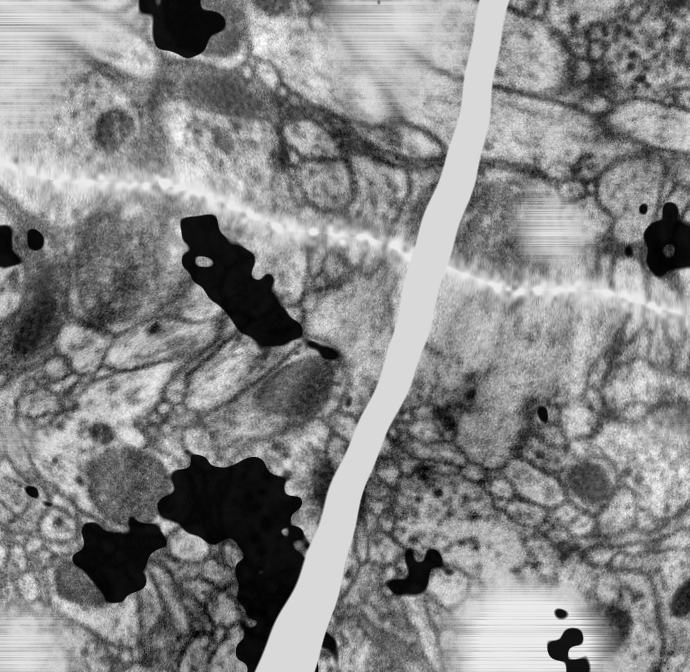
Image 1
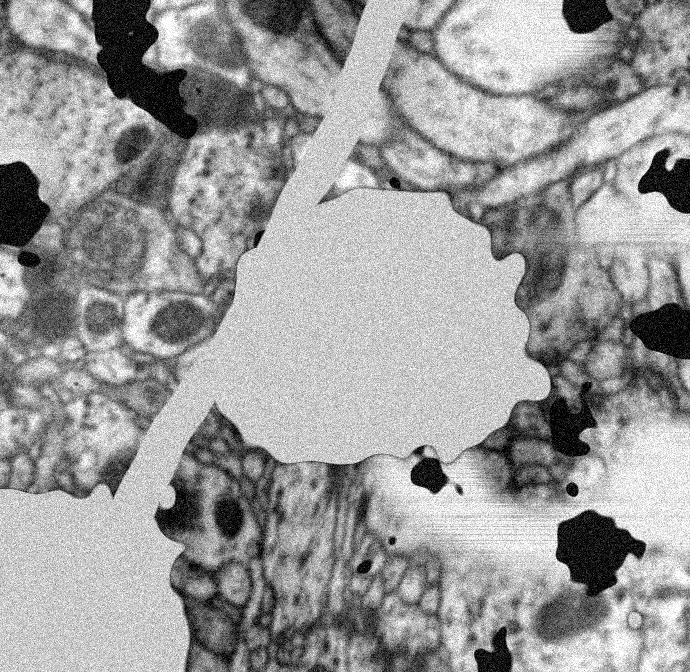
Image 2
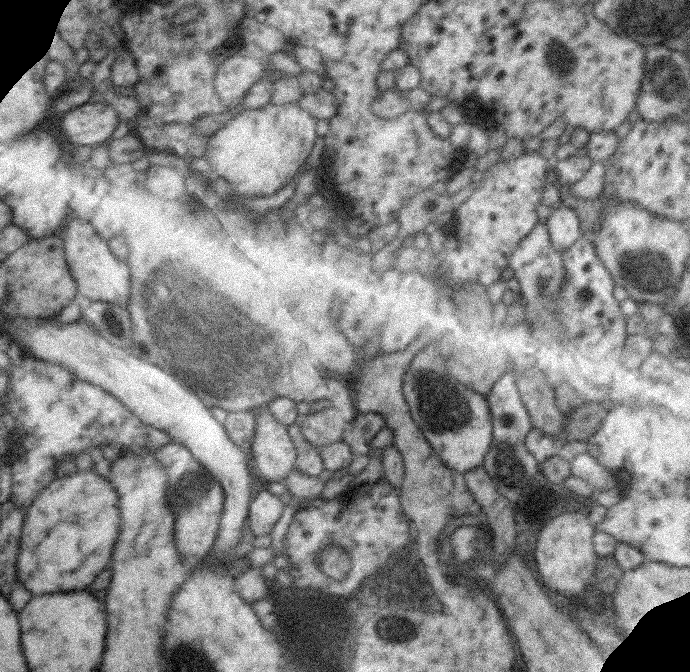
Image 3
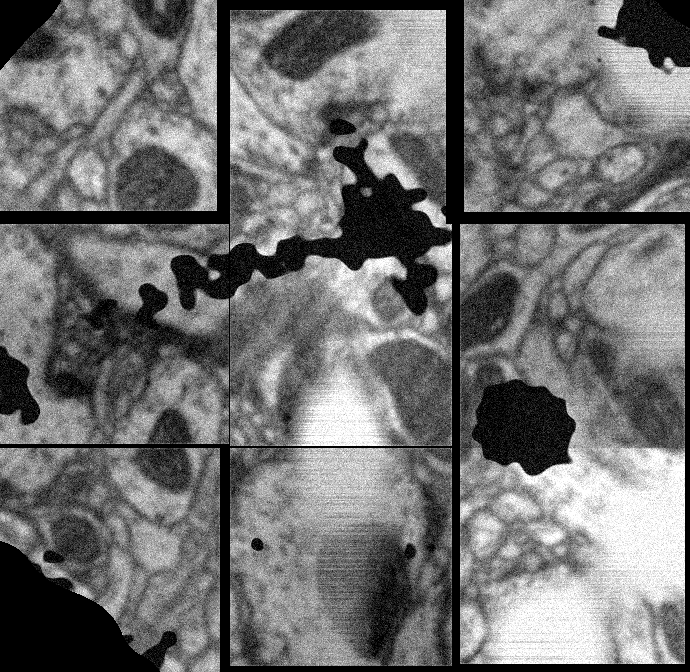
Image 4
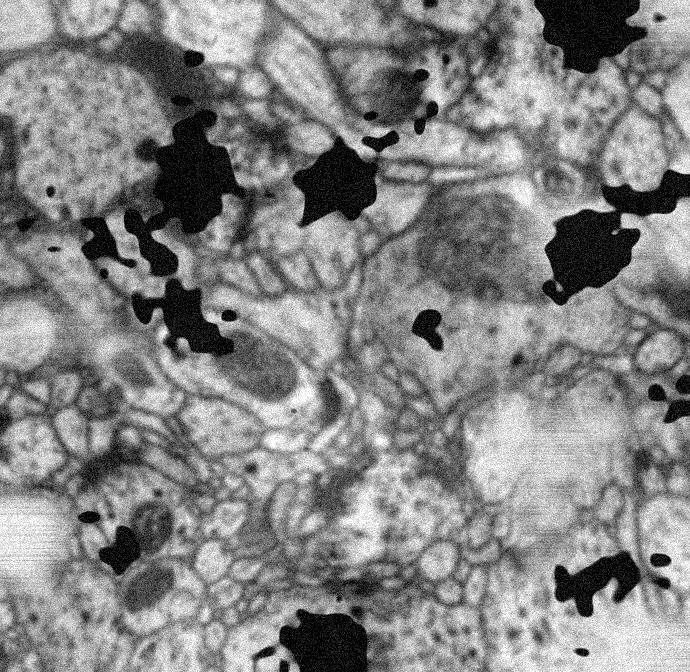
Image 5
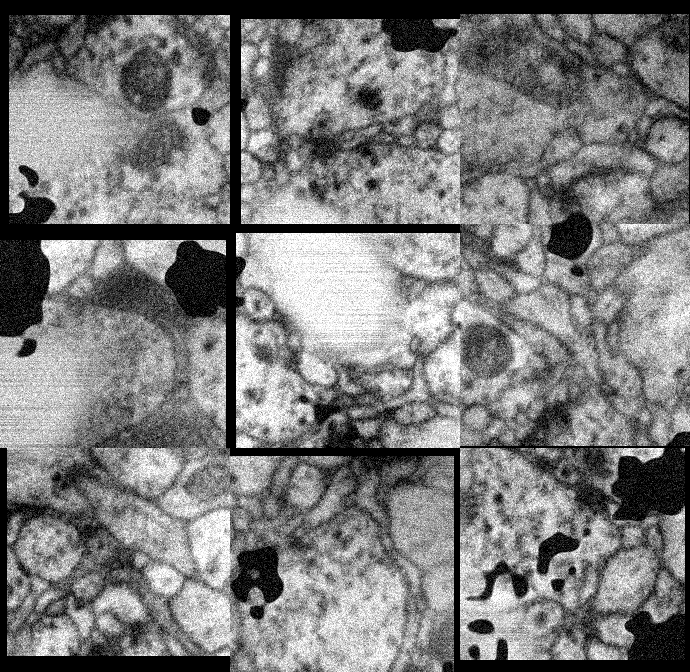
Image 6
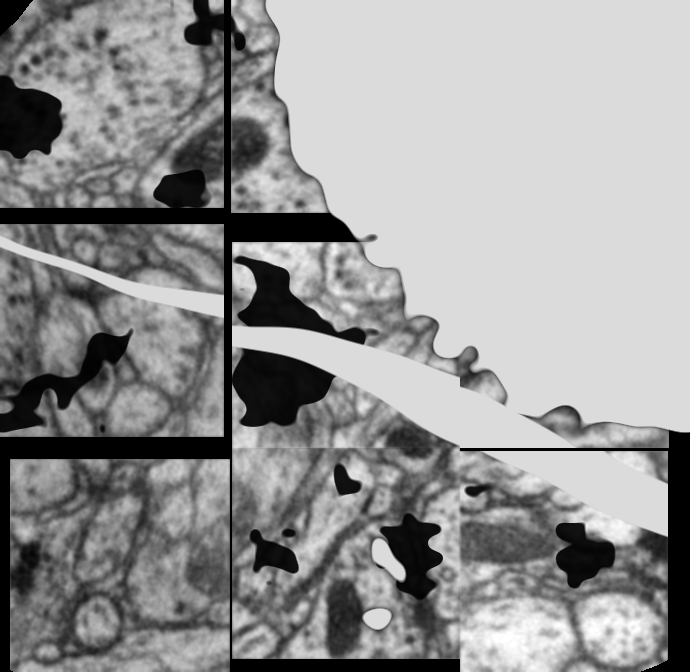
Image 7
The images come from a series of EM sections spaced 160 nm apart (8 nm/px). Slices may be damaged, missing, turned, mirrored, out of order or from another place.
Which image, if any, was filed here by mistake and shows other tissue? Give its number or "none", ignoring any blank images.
4

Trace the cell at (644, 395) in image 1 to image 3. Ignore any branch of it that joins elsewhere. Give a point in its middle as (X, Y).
(166, 180)

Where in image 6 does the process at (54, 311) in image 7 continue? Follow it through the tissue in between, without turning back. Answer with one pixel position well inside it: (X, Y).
(308, 483)

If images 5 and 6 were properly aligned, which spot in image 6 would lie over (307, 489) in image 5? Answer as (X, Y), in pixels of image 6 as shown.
(303, 41)

